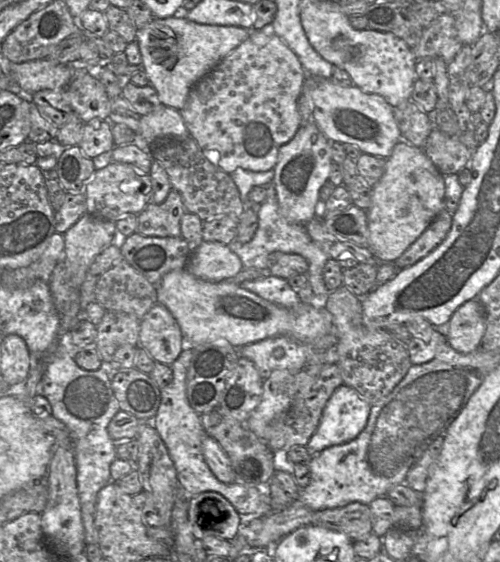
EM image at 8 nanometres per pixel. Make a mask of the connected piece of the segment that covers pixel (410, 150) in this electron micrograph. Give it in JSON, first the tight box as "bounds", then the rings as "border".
{"bounds":[367,141,445,262],"border":[[[399,141],[386,159],[385,170],[380,180],[372,187],[372,202],[367,209],[369,250],[379,262],[394,262],[417,238],[430,223],[445,209],[444,175],[437,169],[423,148]]]}

